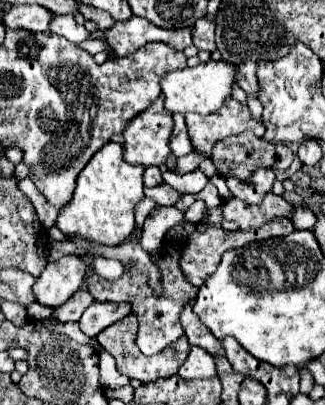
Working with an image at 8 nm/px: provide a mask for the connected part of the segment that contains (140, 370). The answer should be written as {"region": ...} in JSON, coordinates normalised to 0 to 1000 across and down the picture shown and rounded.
{"region":[[[391,778],[385,788],[360,793],[348,807],[329,807],[323,817],[311,817],[311,827],[298,827],[298,842],[305,852],[342,872],[360,891],[360,916],[397,936],[422,936],[434,946],[465,946],[477,936],[495,936],[495,931],[532,931],[551,906],[569,896],[582,867],[588,867],[588,852],[575,847],[569,832],[545,837],[545,847],[532,857],[514,857],[508,867],[483,872],[477,881],[446,881],[434,867],[422,867],[422,852],[415,852],[415,832],[422,832],[422,788],[409,788],[403,778]]]}

